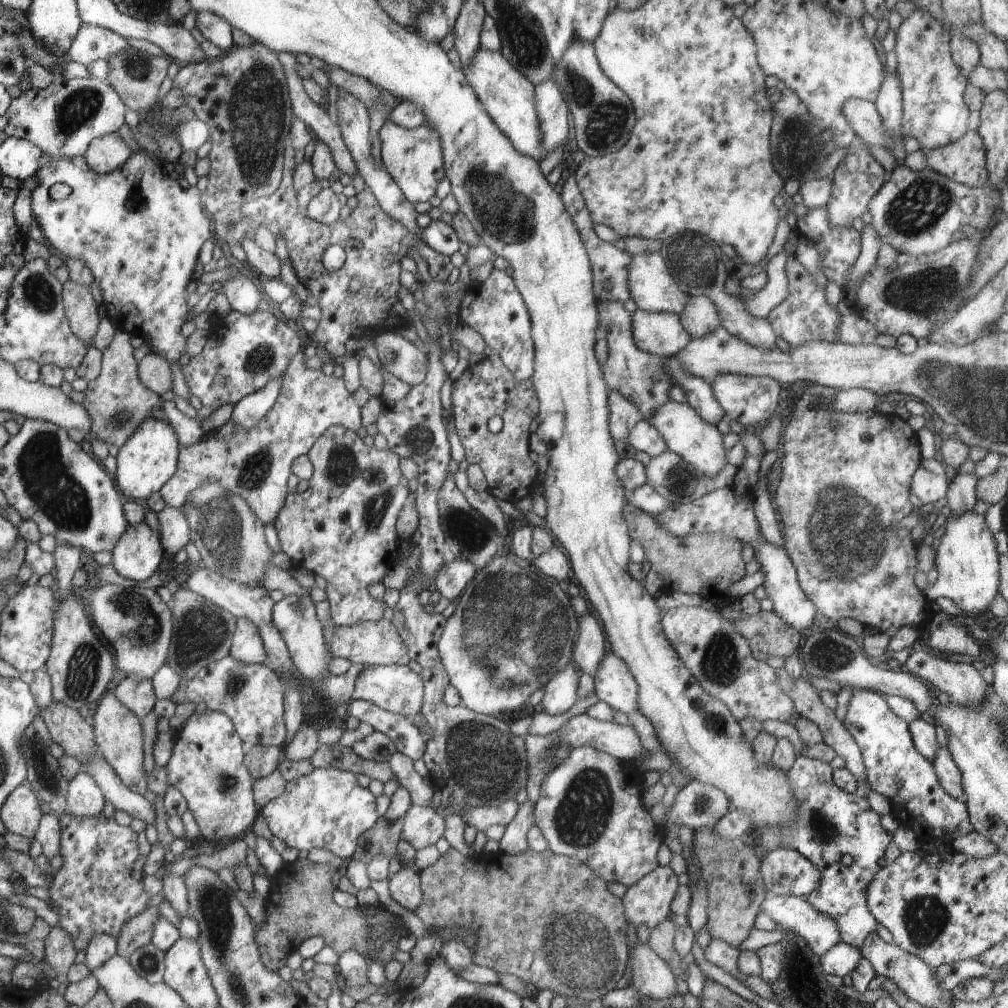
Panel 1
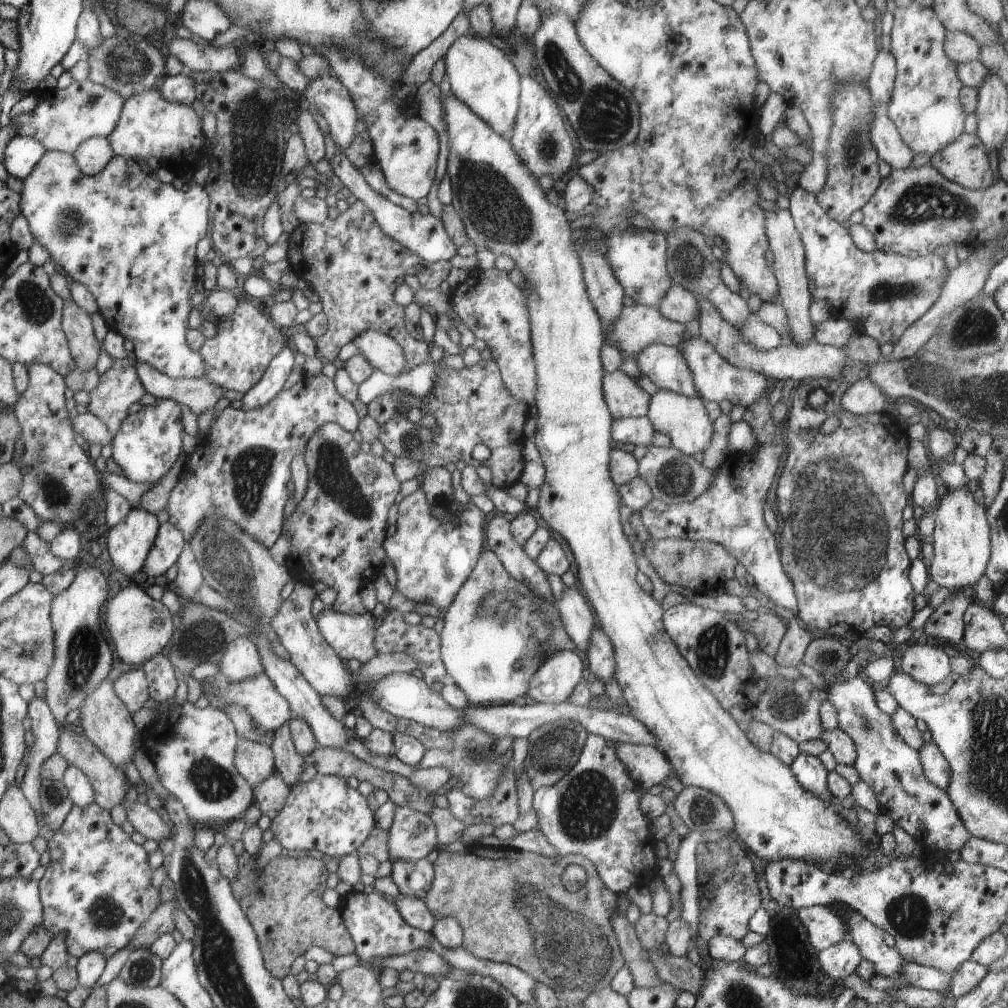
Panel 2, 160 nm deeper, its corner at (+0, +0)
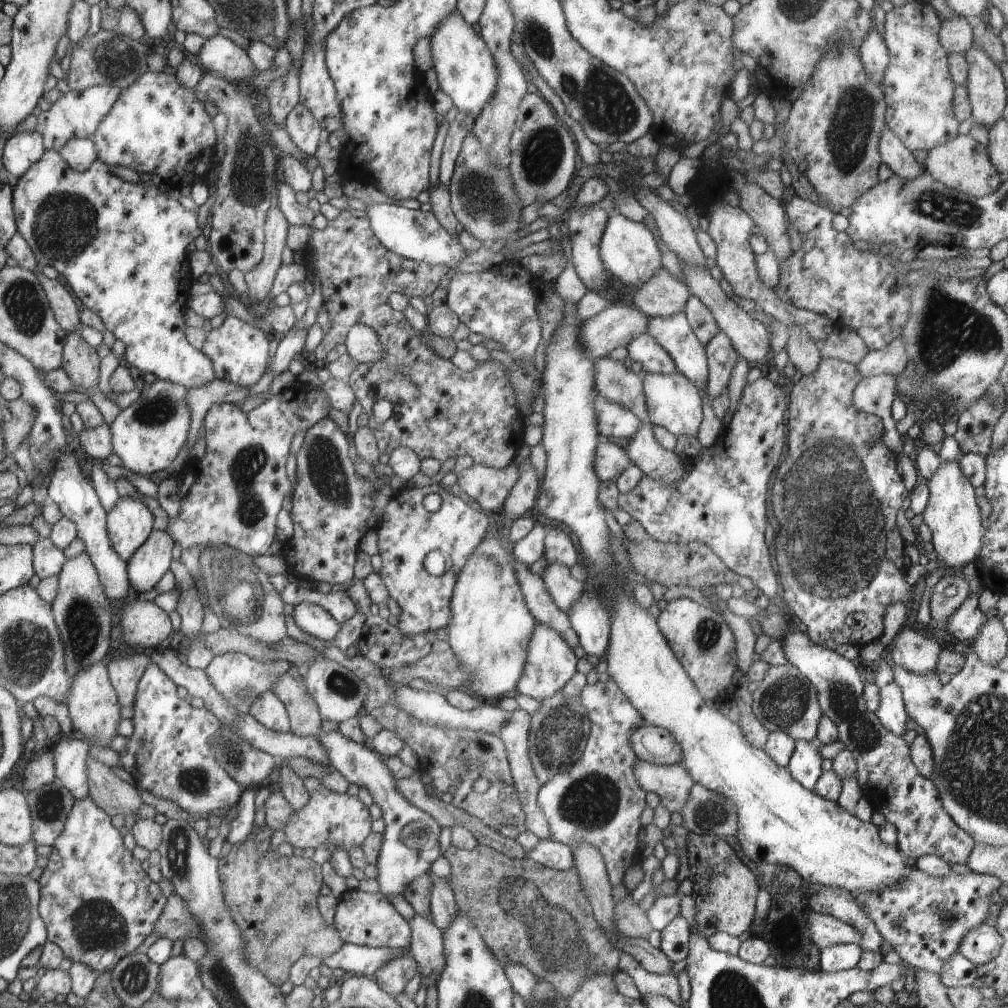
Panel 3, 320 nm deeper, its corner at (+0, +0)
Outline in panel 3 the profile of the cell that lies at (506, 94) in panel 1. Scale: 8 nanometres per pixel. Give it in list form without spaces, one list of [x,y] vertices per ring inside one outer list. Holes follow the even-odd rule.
[[[458,10],[452,12],[436,26],[430,38],[430,50],[439,88],[450,96],[453,105],[460,112],[478,118],[486,102],[496,92],[498,70],[496,70],[496,60],[486,42],[480,38],[477,28],[468,24]]]

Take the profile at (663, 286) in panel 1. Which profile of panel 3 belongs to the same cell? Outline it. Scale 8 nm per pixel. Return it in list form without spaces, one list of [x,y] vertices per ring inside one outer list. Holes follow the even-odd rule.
[[[611,211],[608,217],[599,248],[606,270],[624,286],[642,286],[650,278],[654,278],[654,274],[658,270],[664,268],[662,252],[658,247],[654,234],[642,221],[632,221],[616,211]]]

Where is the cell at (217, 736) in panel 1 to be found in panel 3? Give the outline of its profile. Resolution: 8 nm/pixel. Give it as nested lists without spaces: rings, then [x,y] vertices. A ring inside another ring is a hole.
[[[150,662],[140,683],[134,700],[134,732],[128,738],[126,748],[120,752],[120,767],[134,779],[138,791],[148,790],[156,798],[168,798],[176,802],[181,810],[186,810],[195,820],[208,818],[213,814],[226,813],[241,801],[244,787],[233,780],[226,768],[219,762],[221,720],[212,711],[203,708],[192,708],[188,702],[180,700],[176,694],[176,684],[162,668]]]

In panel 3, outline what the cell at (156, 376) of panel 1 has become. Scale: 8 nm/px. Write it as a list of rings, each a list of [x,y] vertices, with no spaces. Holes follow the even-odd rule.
[[[215,379],[209,384],[202,384],[200,388],[188,388],[186,404],[190,410],[191,422],[188,434],[188,444],[192,446],[198,439],[208,410],[217,403],[238,405],[246,401],[249,396],[248,388]]]

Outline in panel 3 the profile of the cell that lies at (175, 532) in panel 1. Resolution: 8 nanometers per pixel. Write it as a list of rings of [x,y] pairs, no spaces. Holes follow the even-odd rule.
[[[154,530],[154,534],[150,534],[149,540],[127,564],[128,583],[132,592],[146,594],[156,587],[174,560],[172,550],[175,543],[166,530]]]

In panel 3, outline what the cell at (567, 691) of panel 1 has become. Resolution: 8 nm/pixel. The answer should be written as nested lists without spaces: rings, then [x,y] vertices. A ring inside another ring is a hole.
[[[537,622],[530,644],[528,644],[526,664],[522,670],[522,678],[516,684],[515,694],[528,696],[540,702],[553,697],[562,691],[574,674],[578,673],[578,661],[573,649],[562,640],[558,632],[554,632],[548,624]]]

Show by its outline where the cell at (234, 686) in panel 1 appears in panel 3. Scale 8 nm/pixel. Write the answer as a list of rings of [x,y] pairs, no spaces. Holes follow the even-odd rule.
[[[272,690],[258,694],[246,712],[270,730],[290,732],[290,720],[286,711],[286,704]]]

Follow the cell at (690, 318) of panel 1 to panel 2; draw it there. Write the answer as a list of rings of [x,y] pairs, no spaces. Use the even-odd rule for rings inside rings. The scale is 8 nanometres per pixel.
[[[674,283],[655,308],[658,308],[672,322],[686,324],[694,318],[696,320],[700,318],[698,298],[692,292]]]

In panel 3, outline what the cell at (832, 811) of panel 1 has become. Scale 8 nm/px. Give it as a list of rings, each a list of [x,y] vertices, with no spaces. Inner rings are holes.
[[[798,740],[790,762],[787,765],[790,775],[807,790],[813,791],[820,776],[823,774],[823,759],[818,754],[819,743]]]

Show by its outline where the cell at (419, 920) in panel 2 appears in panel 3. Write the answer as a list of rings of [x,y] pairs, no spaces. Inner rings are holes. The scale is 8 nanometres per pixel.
[[[420,914],[415,915],[414,918],[410,918],[408,920],[408,924],[410,924],[412,930],[412,946],[410,946],[409,950],[412,954],[413,960],[417,963],[419,967],[419,974],[424,978],[424,982],[426,985],[424,986],[425,990],[427,986],[434,986],[434,978],[436,976],[440,976],[440,974],[444,971],[445,968],[445,953],[443,948],[443,940],[444,936],[442,932],[432,923],[431,918],[422,918]]]

